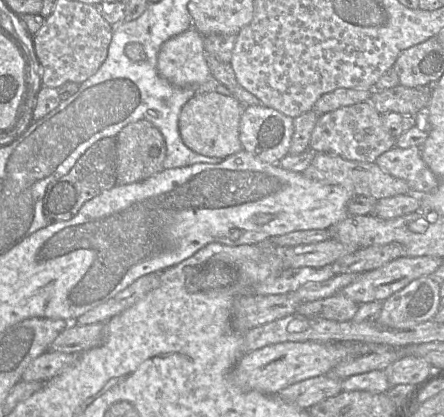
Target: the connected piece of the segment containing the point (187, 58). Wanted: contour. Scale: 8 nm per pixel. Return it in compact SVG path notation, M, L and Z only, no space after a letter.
M191 27L164 42L158 52L157 71L179 87L207 87L213 77L204 57L202 35Z

